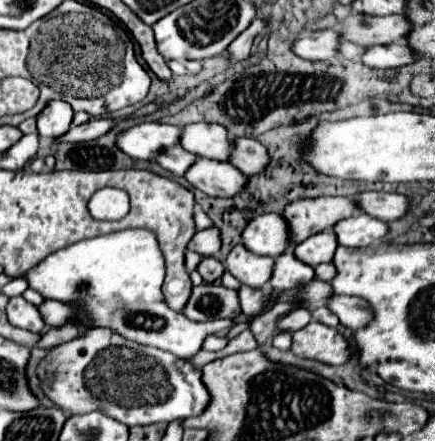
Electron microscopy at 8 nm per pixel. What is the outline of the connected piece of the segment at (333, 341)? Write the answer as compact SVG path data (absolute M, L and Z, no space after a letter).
M312 320L292 336L292 352L300 358L316 360L328 366L340 366L348 360L348 342L336 328Z

